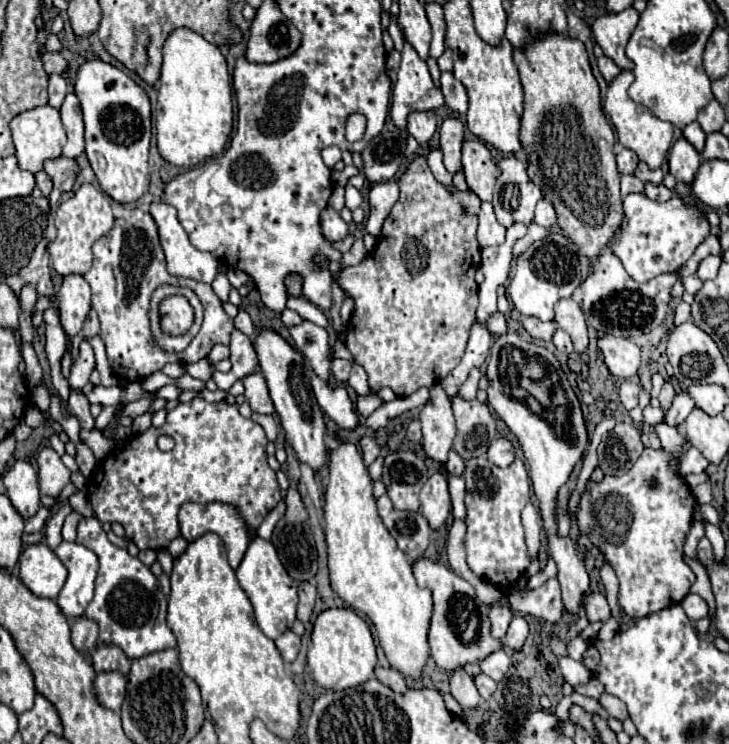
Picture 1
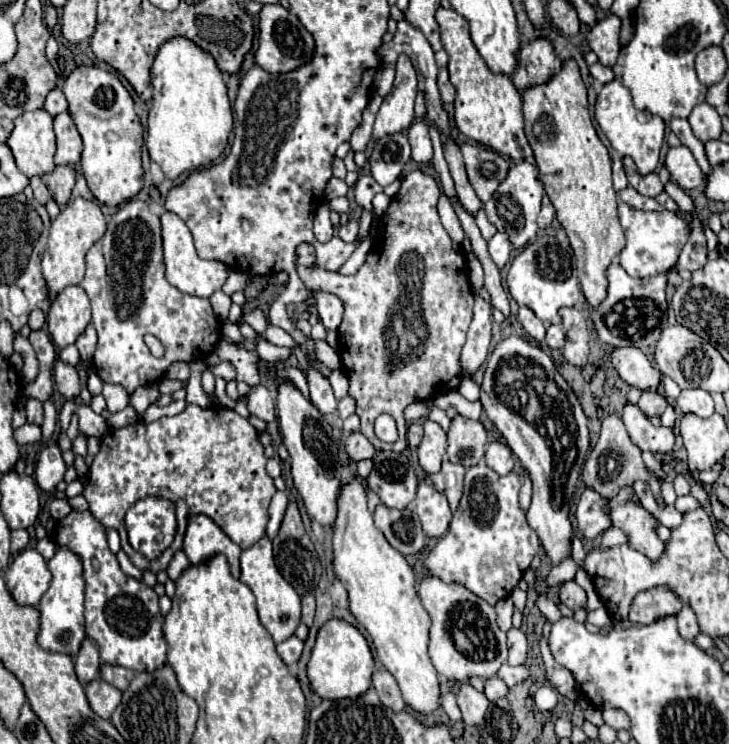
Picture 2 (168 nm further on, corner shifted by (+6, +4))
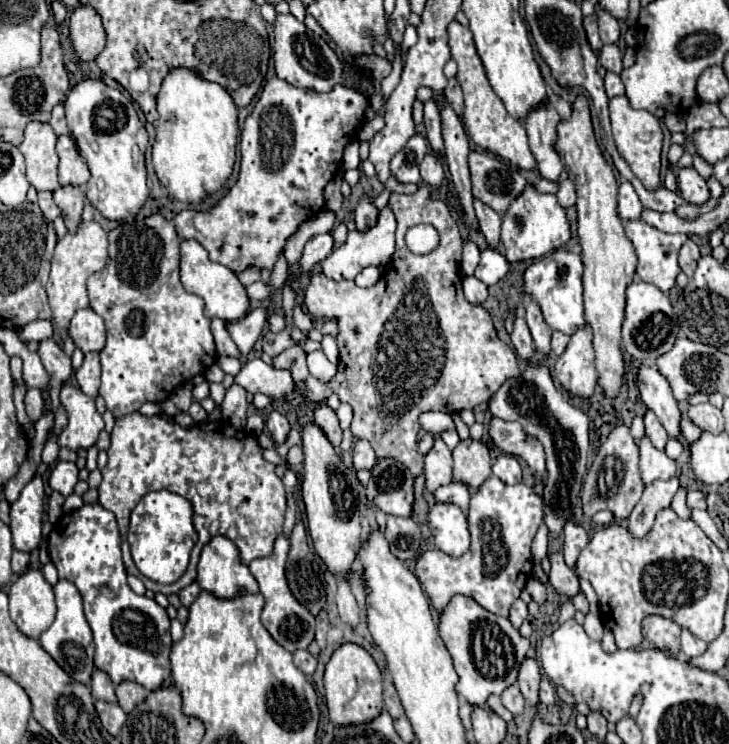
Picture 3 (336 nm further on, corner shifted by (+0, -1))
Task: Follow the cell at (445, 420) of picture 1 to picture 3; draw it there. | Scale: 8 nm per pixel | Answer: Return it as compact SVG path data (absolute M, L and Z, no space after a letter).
M436 436L434 448L424 456L424 476L426 490L430 494L434 494L436 488L452 482L452 454L440 436Z

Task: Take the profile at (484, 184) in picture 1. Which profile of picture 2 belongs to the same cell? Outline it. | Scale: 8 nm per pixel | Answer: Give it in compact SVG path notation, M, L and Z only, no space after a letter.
M464 143L462 155L464 155L470 185L474 187L478 199L486 203L496 191L496 187L500 185L500 181L506 177L510 165L502 155L486 149L484 145Z

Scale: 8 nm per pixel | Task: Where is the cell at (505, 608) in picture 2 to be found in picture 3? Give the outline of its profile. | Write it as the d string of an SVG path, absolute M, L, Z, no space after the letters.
M520 598L512 604L512 608L510 608L510 622L512 622L512 626L514 628L520 628L520 624L524 622L524 618L528 616L528 606L526 606L526 602L522 602Z

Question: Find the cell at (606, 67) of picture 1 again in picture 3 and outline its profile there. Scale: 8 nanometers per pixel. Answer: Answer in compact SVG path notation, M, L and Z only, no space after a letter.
M608 72L604 80L606 80L606 94L608 94L608 98L614 98L614 96L622 96L624 94L624 86L622 86L622 80L620 80L618 74Z

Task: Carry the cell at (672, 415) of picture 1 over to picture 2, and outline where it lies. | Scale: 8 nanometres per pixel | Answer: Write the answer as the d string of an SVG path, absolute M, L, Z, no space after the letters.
M626 403L624 411L622 411L622 421L632 437L632 441L642 449L642 451L652 451L652 453L660 453L666 455L672 451L674 445L674 429L660 425L654 427L644 413L640 411L638 405Z

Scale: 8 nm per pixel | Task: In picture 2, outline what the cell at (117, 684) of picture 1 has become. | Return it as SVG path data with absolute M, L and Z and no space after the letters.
M102 679L90 681L90 683L84 687L84 691L86 691L86 697L88 697L90 707L92 707L94 713L98 713L102 719L110 719L112 711L118 707L118 703L120 703L120 699L122 699L122 693L120 693L114 685L110 685L110 683L102 681Z

